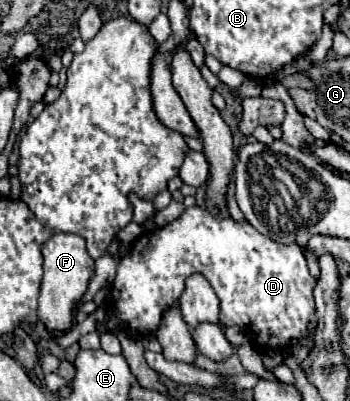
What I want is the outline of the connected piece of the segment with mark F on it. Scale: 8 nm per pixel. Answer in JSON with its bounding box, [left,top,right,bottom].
[39,233,95,333]

